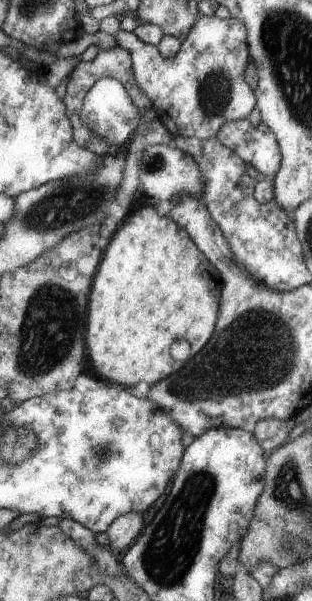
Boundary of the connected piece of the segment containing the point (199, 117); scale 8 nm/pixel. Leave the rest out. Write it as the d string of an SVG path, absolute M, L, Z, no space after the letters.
M202 16L189 31L188 38L181 41L179 53L175 57L163 58L156 47L150 44L145 44L140 41L135 33L122 31L115 35L118 47L124 48L132 56L132 71L135 76L137 86L148 96L148 99L152 101L155 113L158 114L158 120L162 125L171 133L172 137L197 137L201 140L207 140L216 138L220 131L223 129L225 123L239 121L239 119L245 119L256 107L256 93L251 90L251 87L245 82L245 70L247 65L251 62L249 57L249 49L247 49L246 35L248 32L245 29L245 25L239 21L239 19L230 18L227 20L221 20L216 16Z

